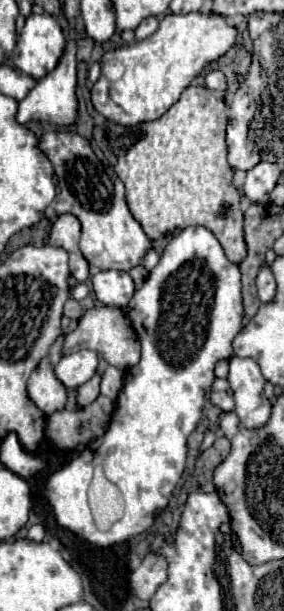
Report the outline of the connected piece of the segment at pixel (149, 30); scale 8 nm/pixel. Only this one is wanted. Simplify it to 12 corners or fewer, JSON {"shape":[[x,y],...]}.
{"shape":[[159,18],[145,20],[135,28],[135,38],[145,40],[157,30]]}

